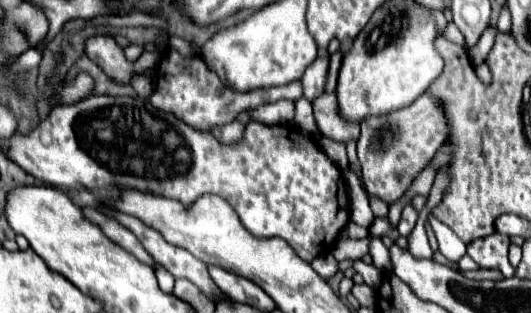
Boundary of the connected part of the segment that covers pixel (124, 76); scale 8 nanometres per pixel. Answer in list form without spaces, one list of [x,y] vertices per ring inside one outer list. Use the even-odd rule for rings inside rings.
[[[92,36],[84,42],[84,54],[96,62],[112,80],[120,84],[128,84],[134,72],[144,72],[148,68],[156,68],[160,54],[144,52],[136,62],[128,62],[124,58],[122,48],[116,44],[112,36]]]

